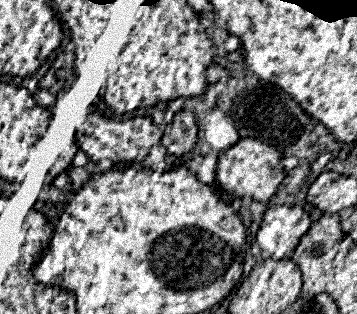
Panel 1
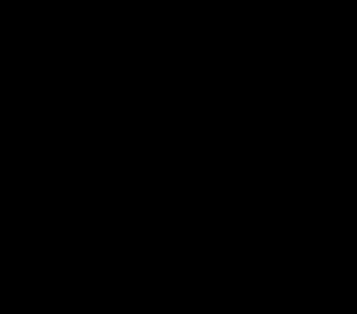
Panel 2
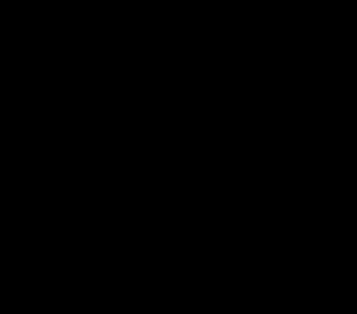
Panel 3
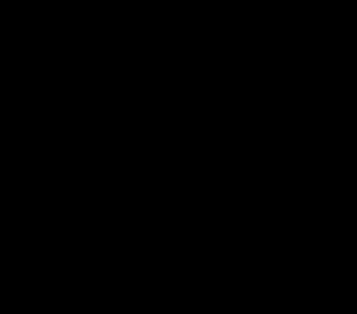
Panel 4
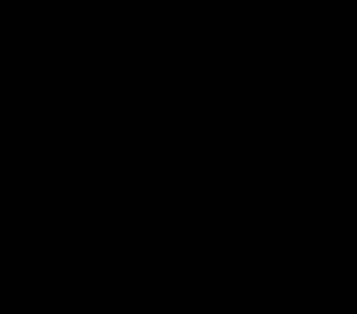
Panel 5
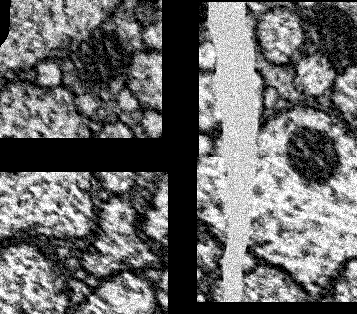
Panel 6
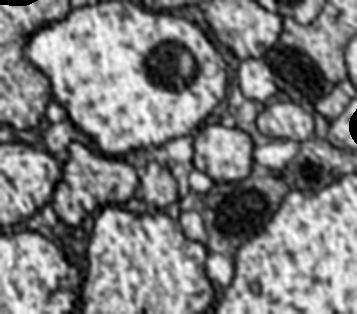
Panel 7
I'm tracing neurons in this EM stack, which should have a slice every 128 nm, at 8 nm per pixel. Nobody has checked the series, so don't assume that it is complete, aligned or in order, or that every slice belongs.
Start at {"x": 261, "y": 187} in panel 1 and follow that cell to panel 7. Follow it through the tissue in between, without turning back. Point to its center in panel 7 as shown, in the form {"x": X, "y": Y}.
{"x": 227, "y": 155}

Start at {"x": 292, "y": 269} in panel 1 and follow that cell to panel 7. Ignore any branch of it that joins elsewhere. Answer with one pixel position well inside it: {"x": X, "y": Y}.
{"x": 242, "y": 24}

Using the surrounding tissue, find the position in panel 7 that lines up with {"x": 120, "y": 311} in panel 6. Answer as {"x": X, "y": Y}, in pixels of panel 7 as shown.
{"x": 24, "y": 185}

